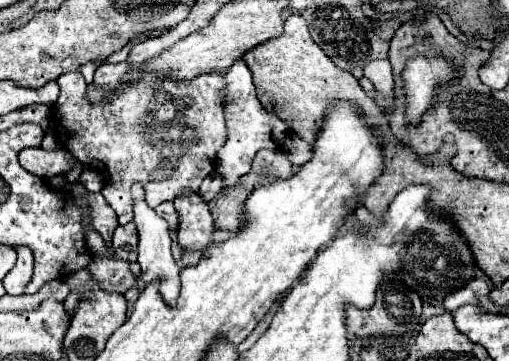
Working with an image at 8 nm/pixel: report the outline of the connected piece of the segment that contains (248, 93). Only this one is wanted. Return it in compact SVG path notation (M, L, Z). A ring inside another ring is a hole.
M237 59L225 73L223 79L227 87L223 89L225 97L225 127L227 127L227 139L225 145L217 153L217 169L223 175L223 185L235 185L241 175L245 175L251 167L251 161L259 149L281 149L285 133L289 133L289 127L275 115L265 113L261 103L255 97L255 85L251 81L251 71L245 65L245 61Z

